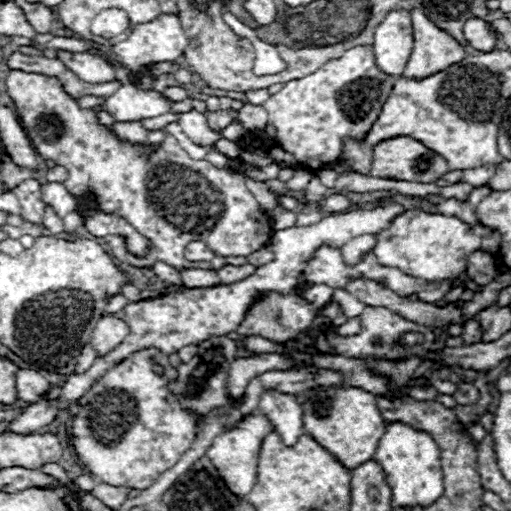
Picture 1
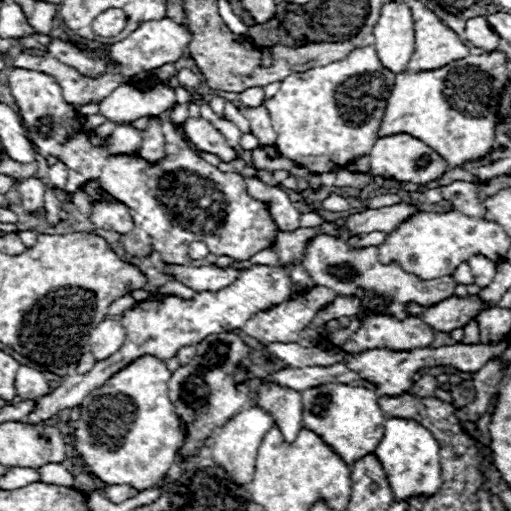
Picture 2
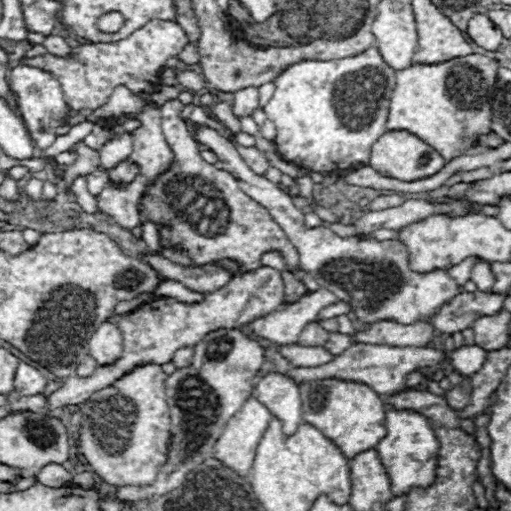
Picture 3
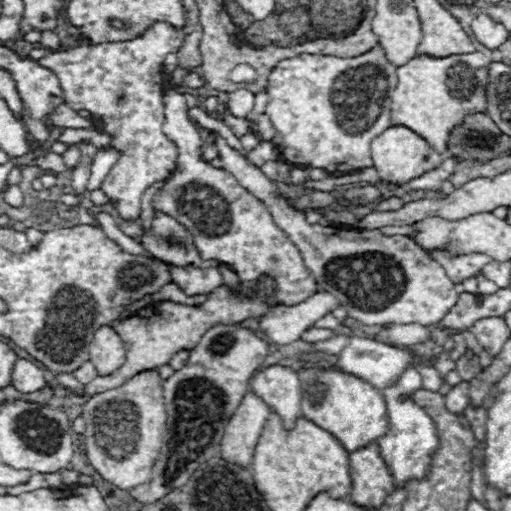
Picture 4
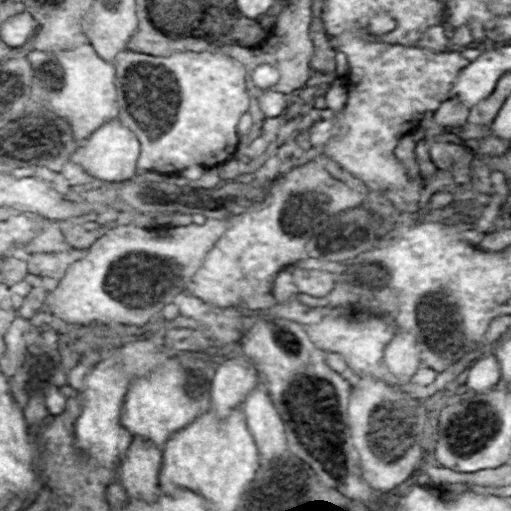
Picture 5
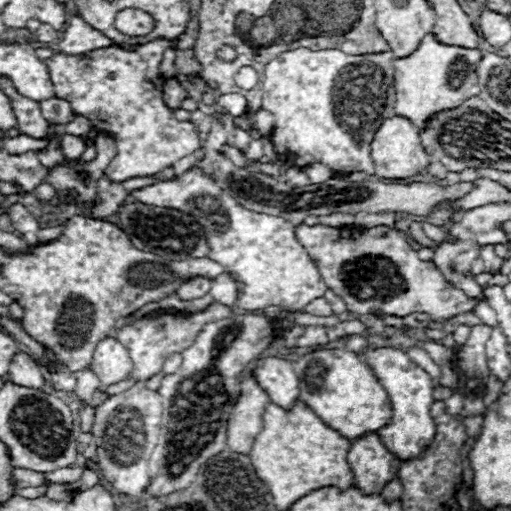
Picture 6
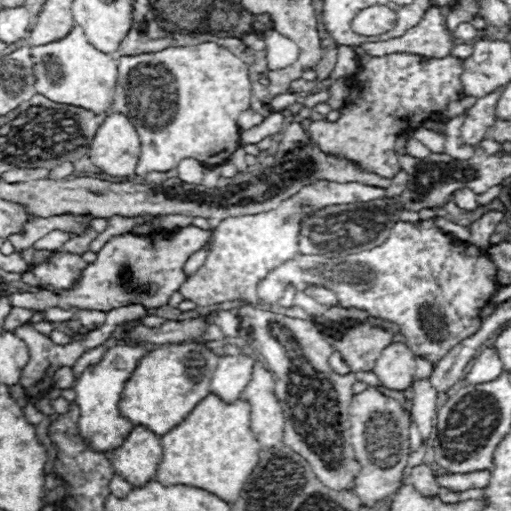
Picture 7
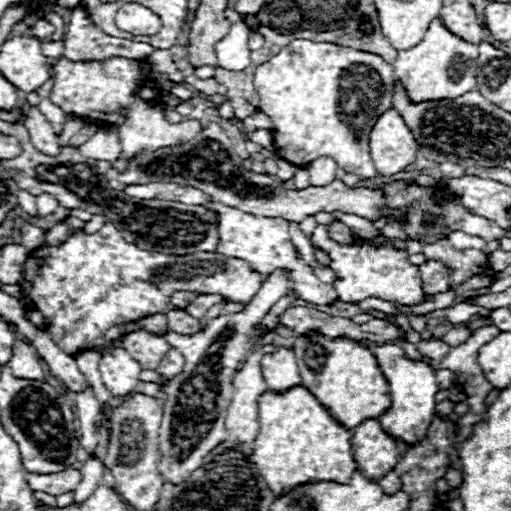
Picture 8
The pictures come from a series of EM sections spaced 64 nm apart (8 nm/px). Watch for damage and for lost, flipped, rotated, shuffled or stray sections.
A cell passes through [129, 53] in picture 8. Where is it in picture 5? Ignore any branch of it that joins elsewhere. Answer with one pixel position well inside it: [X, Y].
[433, 39]

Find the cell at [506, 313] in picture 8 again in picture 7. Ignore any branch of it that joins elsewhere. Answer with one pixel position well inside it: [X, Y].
[16, 317]

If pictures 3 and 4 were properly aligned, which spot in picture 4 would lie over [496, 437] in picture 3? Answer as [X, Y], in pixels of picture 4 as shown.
[496, 437]

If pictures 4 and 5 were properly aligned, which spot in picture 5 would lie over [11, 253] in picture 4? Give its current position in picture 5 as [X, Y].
[499, 253]

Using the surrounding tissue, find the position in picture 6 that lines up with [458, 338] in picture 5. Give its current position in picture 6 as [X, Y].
[52, 338]

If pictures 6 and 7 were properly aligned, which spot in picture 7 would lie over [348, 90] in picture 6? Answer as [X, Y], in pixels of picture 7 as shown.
[162, 90]

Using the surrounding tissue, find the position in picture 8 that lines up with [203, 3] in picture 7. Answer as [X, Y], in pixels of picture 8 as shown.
[307, 3]

